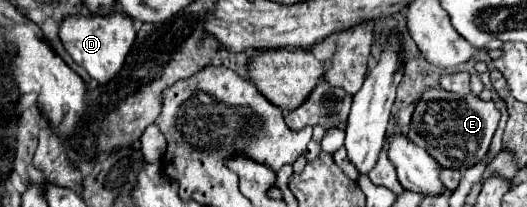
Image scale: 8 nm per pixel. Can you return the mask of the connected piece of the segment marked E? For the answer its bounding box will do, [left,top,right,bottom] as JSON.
[408,88,500,170]

